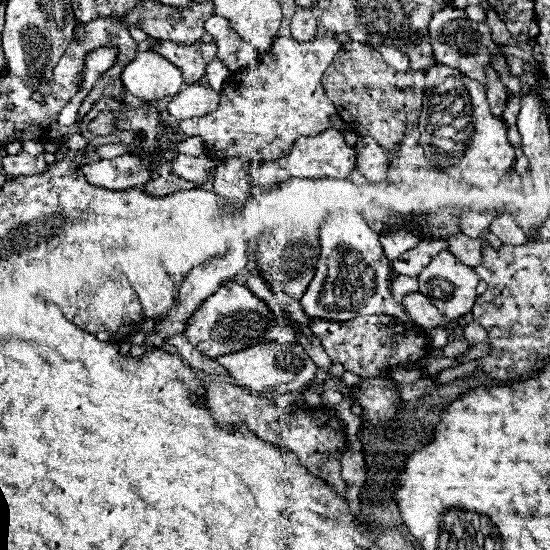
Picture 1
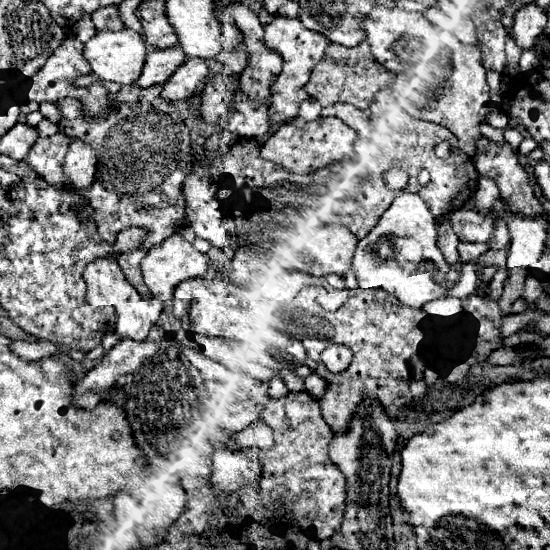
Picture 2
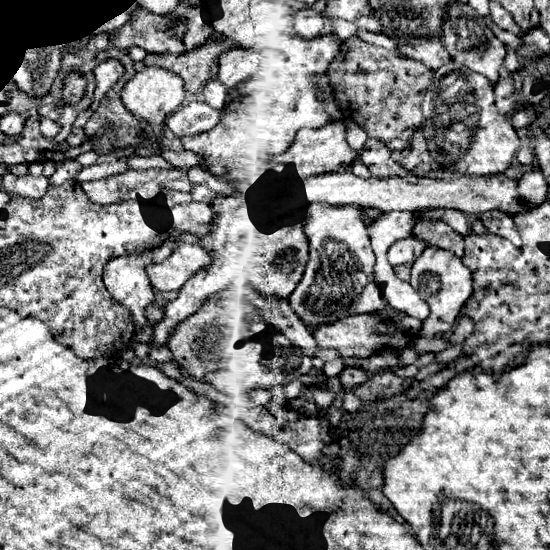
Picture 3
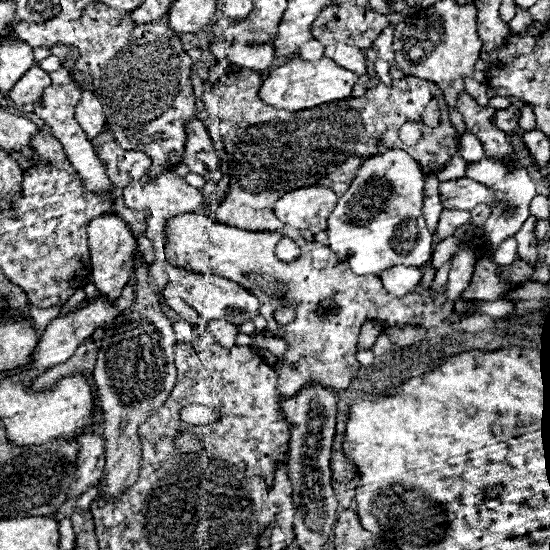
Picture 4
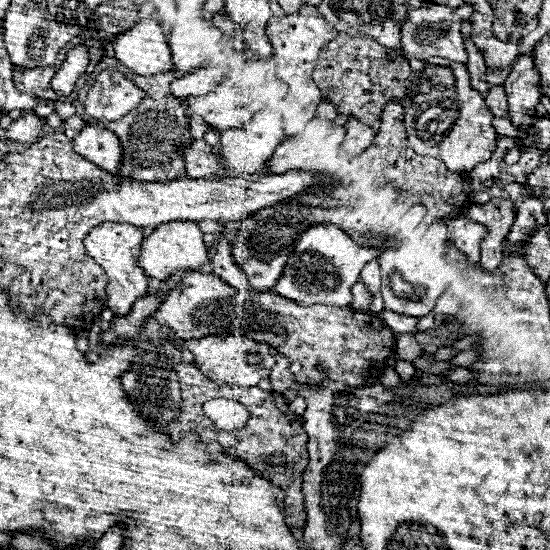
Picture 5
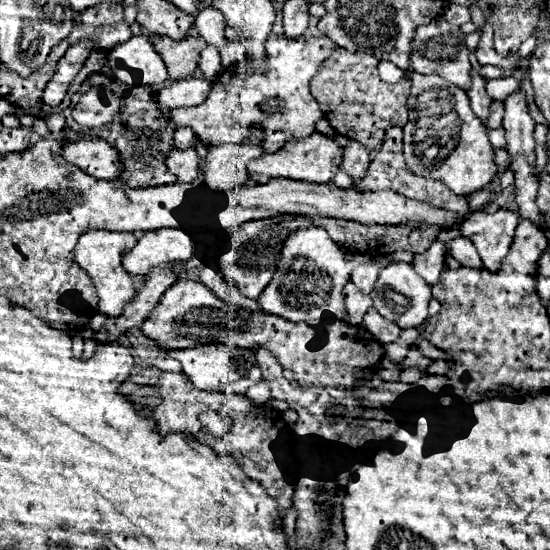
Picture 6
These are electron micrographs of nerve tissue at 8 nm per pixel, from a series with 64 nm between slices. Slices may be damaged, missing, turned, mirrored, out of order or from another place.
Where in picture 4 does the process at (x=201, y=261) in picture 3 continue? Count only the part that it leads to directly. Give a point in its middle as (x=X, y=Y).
(x=167, y=196)

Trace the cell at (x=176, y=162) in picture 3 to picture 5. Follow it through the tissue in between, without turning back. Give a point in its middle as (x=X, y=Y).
(x=198, y=125)

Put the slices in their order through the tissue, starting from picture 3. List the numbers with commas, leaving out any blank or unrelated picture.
3, 1, 6, 5, 2, 4

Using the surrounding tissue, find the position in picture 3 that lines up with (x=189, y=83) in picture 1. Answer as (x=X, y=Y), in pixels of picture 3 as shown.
(x=191, y=96)

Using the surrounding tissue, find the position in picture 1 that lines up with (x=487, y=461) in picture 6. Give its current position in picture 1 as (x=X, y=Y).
(x=547, y=439)

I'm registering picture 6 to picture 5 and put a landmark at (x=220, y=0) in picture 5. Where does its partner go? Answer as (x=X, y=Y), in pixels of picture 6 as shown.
(x=221, y=16)

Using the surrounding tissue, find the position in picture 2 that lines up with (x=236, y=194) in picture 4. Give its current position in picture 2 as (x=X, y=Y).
(x=249, y=257)

